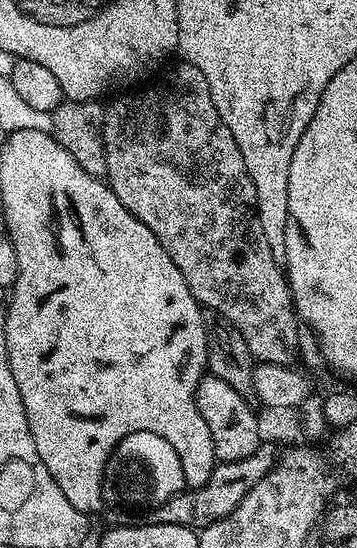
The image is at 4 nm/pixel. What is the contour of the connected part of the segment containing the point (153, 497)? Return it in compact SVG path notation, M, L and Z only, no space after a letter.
M138 431L126 435L110 457L107 476L109 484L116 487L119 495L134 503L148 501L148 504L155 505L187 488L179 453L172 443L155 432Z

